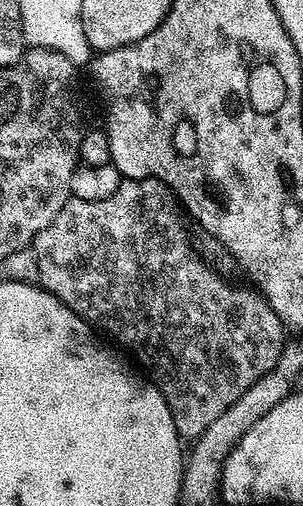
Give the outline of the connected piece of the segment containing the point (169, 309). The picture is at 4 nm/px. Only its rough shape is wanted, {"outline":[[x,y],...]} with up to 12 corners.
{"outline":[[160,180],[71,198],[38,284],[140,363],[183,441],[273,372],[282,319]]}

